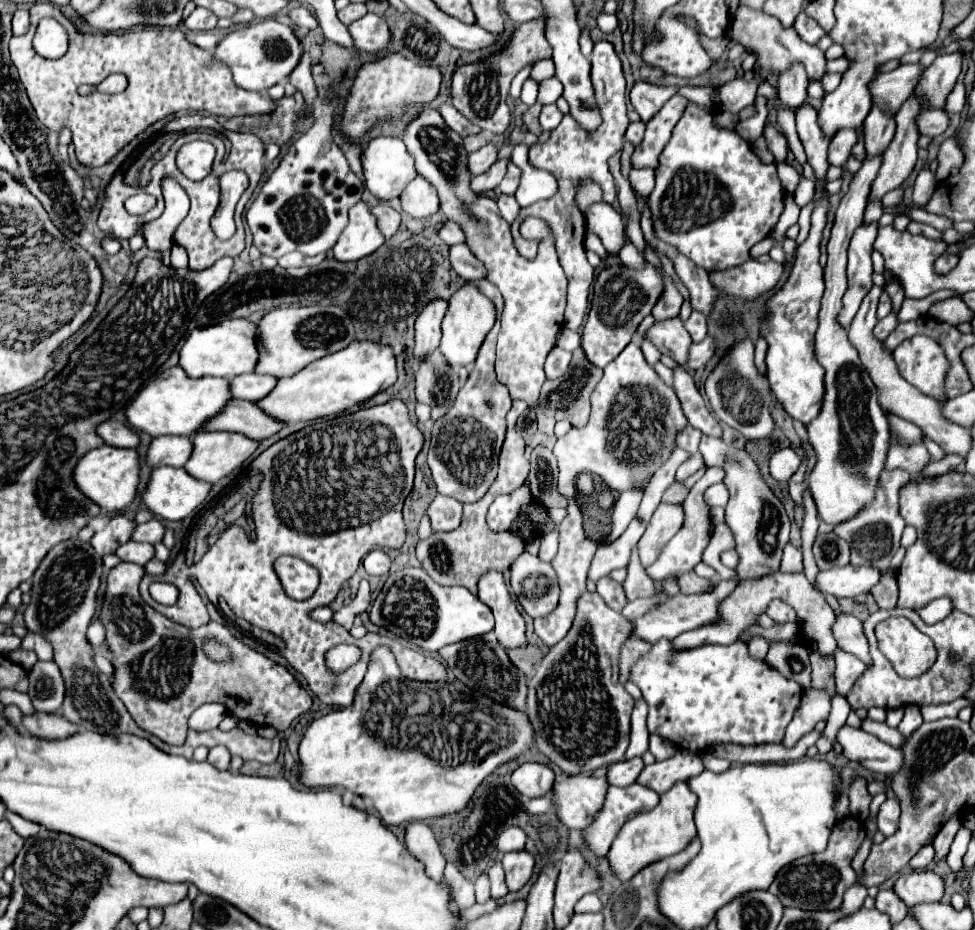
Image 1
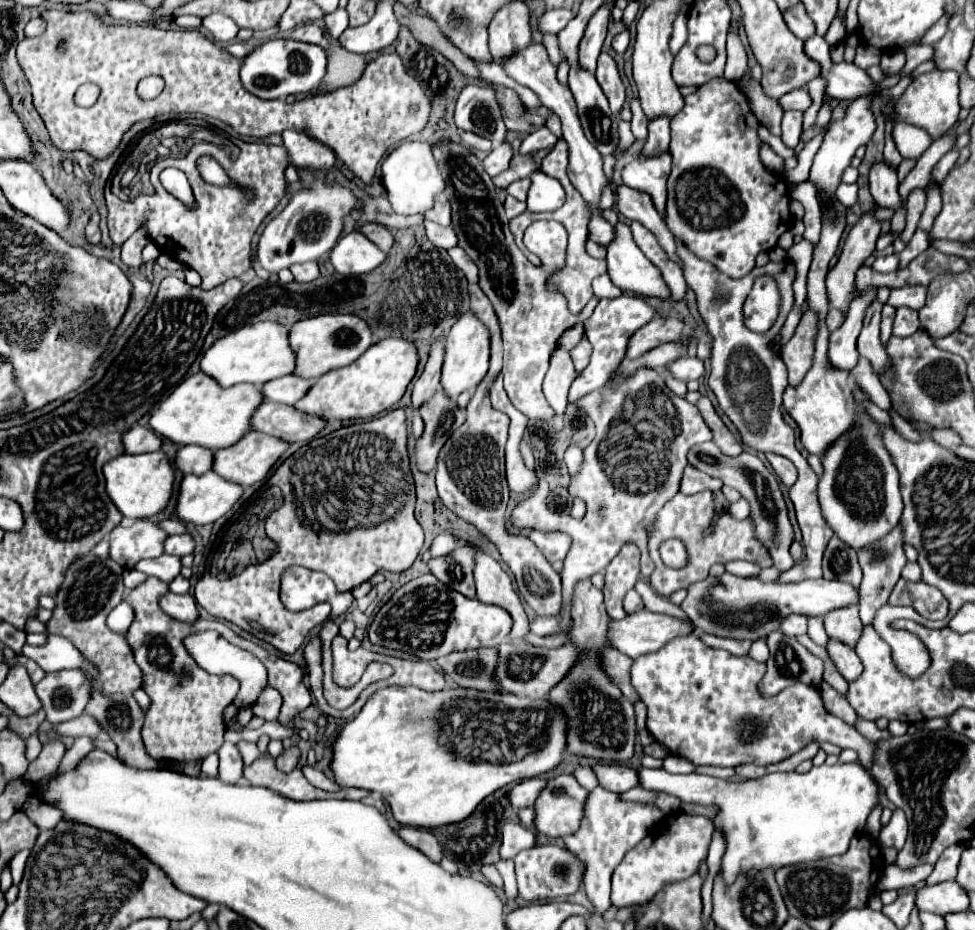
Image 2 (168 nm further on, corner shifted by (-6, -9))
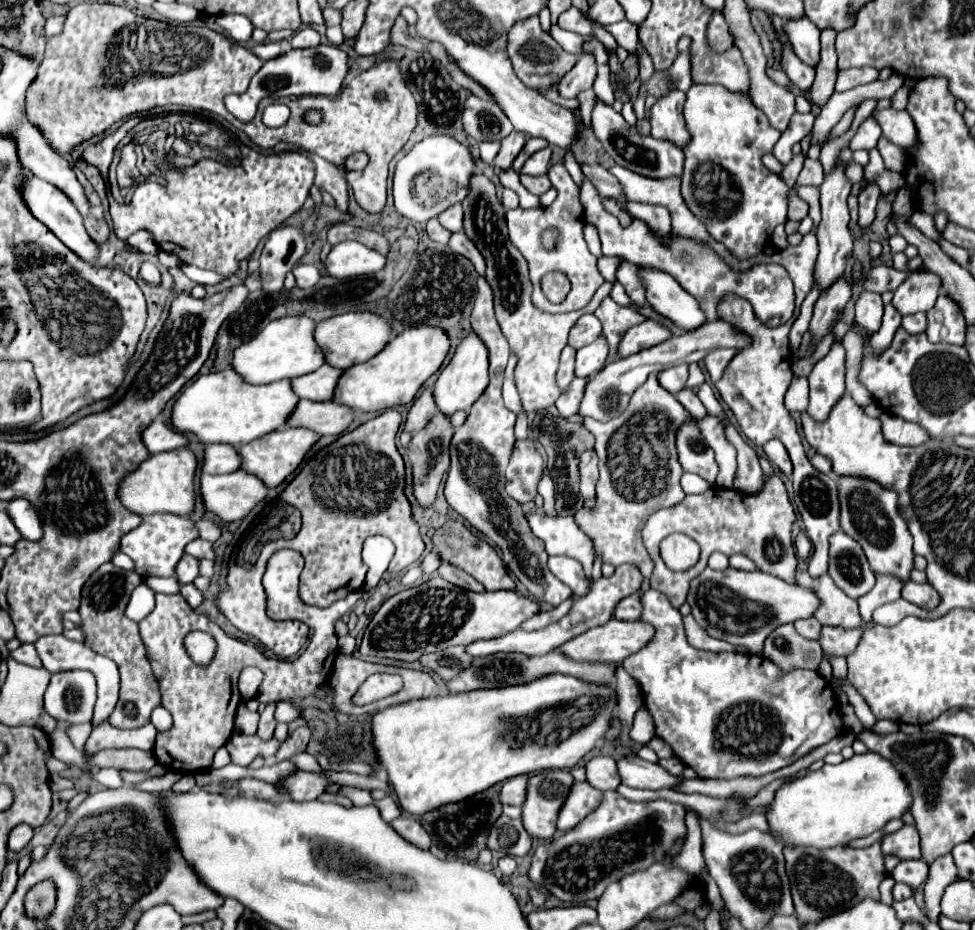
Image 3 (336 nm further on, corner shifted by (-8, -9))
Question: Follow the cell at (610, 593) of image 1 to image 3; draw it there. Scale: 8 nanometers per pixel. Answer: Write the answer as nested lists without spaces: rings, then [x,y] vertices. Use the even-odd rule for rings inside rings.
[[[624,563],[624,565],[618,565],[614,569],[614,573],[610,577],[600,577],[594,581],[592,585],[592,593],[588,593],[588,597],[582,597],[582,599],[576,599],[572,609],[568,611],[566,617],[562,617],[560,621],[540,629],[540,631],[524,631],[524,629],[516,629],[504,637],[498,637],[498,639],[488,639],[488,641],[476,641],[472,645],[468,645],[468,653],[474,653],[474,657],[482,657],[482,655],[492,655],[492,653],[528,653],[528,655],[544,655],[544,653],[550,653],[550,651],[556,651],[560,649],[566,641],[570,641],[572,637],[578,637],[580,633],[592,629],[592,627],[598,627],[598,625],[604,625],[606,621],[610,621],[614,617],[614,609],[616,605],[628,597],[628,595],[634,595],[640,591],[640,583],[642,583],[642,573],[636,565],[632,563]]]

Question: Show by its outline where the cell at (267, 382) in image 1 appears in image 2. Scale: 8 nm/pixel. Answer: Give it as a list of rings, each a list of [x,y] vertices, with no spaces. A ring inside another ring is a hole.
[[[284,375],[284,377],[268,381],[262,387],[262,393],[264,393],[266,401],[294,405],[294,403],[298,403],[298,399],[302,399],[308,393],[308,389],[312,385],[314,385],[314,381],[306,381],[306,379],[294,377],[294,375]]]

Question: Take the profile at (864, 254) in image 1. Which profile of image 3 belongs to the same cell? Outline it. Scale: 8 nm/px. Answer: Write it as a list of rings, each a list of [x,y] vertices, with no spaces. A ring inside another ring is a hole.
[[[834,341],[828,355],[820,359],[812,373],[808,375],[810,381],[810,405],[808,413],[814,419],[828,417],[828,409],[836,405],[836,401],[844,393],[844,375],[846,375],[846,349],[840,341]]]

